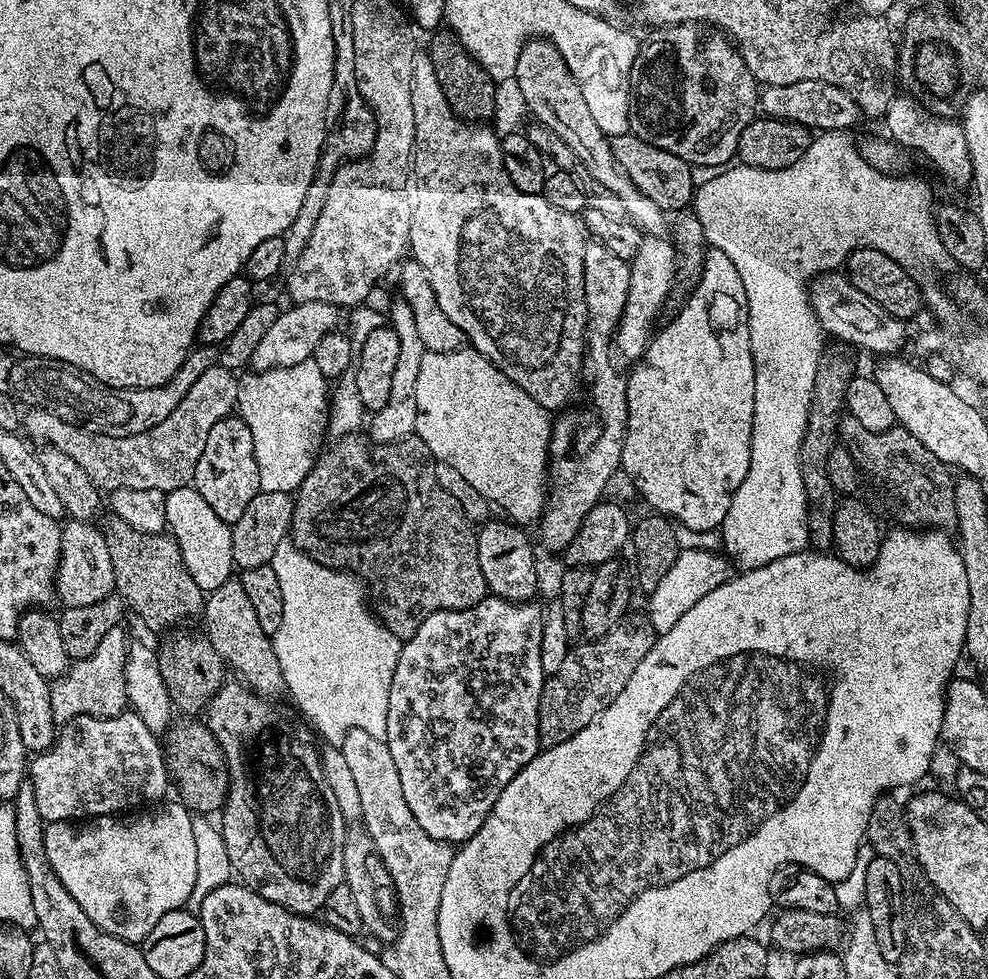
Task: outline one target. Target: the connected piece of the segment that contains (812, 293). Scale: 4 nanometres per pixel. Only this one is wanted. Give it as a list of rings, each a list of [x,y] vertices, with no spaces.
[[[841,271],[820,273],[809,284],[809,300],[820,327],[831,337],[834,335],[840,340],[878,352],[880,356],[895,355],[896,346],[902,345],[906,340],[905,321],[894,318],[888,310],[879,306],[878,302],[874,302],[854,287],[852,281]]]

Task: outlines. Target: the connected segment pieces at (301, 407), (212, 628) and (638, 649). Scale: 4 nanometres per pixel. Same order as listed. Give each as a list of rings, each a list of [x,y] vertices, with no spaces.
[[[312,359],[289,368],[265,368],[251,374],[240,380],[238,415],[250,426],[250,438],[254,438],[260,490],[295,493],[316,463],[320,443],[326,440],[329,381]]]
[[[231,578],[217,589],[207,593],[204,601],[202,621],[208,629],[206,635],[229,669],[237,672],[239,679],[247,684],[253,692],[265,697],[276,698],[279,692],[285,691],[282,666],[278,666],[276,651],[272,645],[272,637],[262,630],[254,606],[250,606],[250,598],[246,598],[246,590],[242,590],[239,578]]]
[[[641,622],[633,628],[621,626],[602,638],[585,639],[569,647],[566,662],[562,662],[561,668],[544,681],[538,710],[541,749],[553,748],[574,738],[578,730],[599,720],[610,702],[614,702],[614,698],[622,694],[626,682],[630,682],[630,674],[634,674],[638,662],[650,651],[656,637],[657,633],[653,632],[652,625]]]

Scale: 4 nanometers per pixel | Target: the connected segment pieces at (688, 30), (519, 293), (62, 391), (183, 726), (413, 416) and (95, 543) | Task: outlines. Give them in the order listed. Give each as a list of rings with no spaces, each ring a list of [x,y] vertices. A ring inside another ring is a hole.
[[[703,22],[670,24],[655,29],[656,33],[641,43],[632,67],[632,102],[634,116],[644,129],[643,135],[654,146],[678,154],[693,166],[701,164],[710,170],[727,165],[738,150],[742,130],[758,116],[758,81],[744,61],[739,47],[723,31]]]
[[[427,54],[417,55],[412,75],[412,101],[414,102],[414,150],[412,151],[412,170],[410,173],[410,238],[408,248],[411,259],[417,260],[426,270],[430,278],[430,286],[434,286],[434,294],[438,294],[438,306],[442,306],[446,318],[464,332],[465,341],[485,358],[506,378],[510,378],[519,388],[526,390],[530,398],[549,410],[560,410],[572,396],[576,388],[576,376],[582,372],[582,357],[586,352],[586,325],[588,311],[584,301],[584,263],[582,254],[586,243],[586,229],[581,217],[575,212],[558,210],[542,194],[526,194],[514,186],[510,174],[504,165],[504,149],[501,137],[480,122],[469,122],[461,118],[456,109],[452,107],[442,86],[438,74],[432,65],[432,57]]]
[[[196,346],[188,353],[186,362],[162,386],[153,388],[111,388],[109,384],[98,382],[81,368],[70,366],[61,360],[51,360],[45,356],[25,355],[14,364],[14,375],[10,385],[17,401],[24,406],[45,408],[66,422],[76,424],[80,429],[98,436],[126,438],[134,434],[149,432],[158,422],[170,418],[171,412],[186,398],[190,386],[206,370],[217,367],[218,352],[212,346]]]
[[[196,718],[181,721],[181,724],[173,723],[166,732],[166,765],[174,792],[181,796],[177,797],[193,814],[219,813],[228,796],[228,765],[224,763],[224,752],[207,723]]]
[[[396,298],[386,308],[386,320],[394,334],[398,334],[398,363],[394,366],[393,377],[390,378],[390,398],[386,398],[386,406],[382,406],[382,410],[371,413],[370,423],[367,425],[367,435],[376,444],[394,444],[415,433],[418,418],[418,373],[425,354],[422,338],[418,338],[418,325],[414,323],[414,310],[404,299]]]
[[[69,519],[63,525],[60,534],[60,562],[56,569],[56,594],[61,605],[73,608],[74,606],[90,606],[102,598],[113,595],[116,583],[114,582],[114,565],[110,562],[110,550],[106,546],[103,531],[95,523],[86,520]]]

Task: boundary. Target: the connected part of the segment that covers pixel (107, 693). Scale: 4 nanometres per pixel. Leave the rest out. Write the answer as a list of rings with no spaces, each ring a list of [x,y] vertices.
[[[118,626],[98,642],[98,650],[90,658],[75,661],[65,675],[51,681],[50,706],[57,725],[63,726],[78,716],[118,716],[129,707],[124,681],[129,647],[130,639],[123,627]]]

